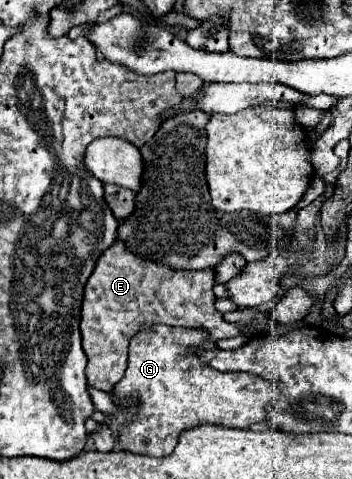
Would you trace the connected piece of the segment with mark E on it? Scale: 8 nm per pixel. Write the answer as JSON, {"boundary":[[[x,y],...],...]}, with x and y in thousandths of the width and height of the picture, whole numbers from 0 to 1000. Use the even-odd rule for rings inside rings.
{"boundary":[[[324,505],[313,522],[301,522],[284,539],[278,551],[244,589],[244,610],[239,610],[239,630],[233,630],[233,668],[227,668],[227,693],[233,693],[233,727],[250,743],[250,764],[244,764],[244,789],[250,802],[313,818],[324,802],[352,785],[358,772],[358,743],[364,743],[364,714],[369,706],[415,676],[477,676],[477,681],[528,681],[528,685],[585,685],[597,693],[597,714],[580,722],[580,731],[608,727],[614,710],[631,706],[665,706],[710,693],[688,693],[682,676],[653,676],[631,664],[631,656],[608,643],[608,572],[602,564],[563,564],[563,568],[494,568],[460,551],[403,551],[386,534],[369,534],[347,509]]]}

